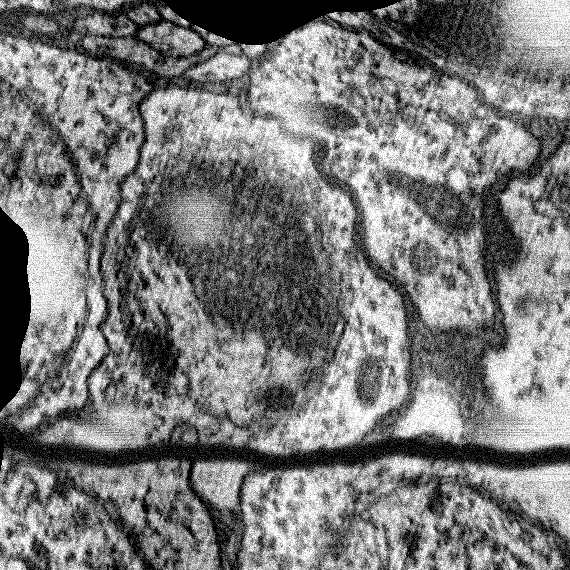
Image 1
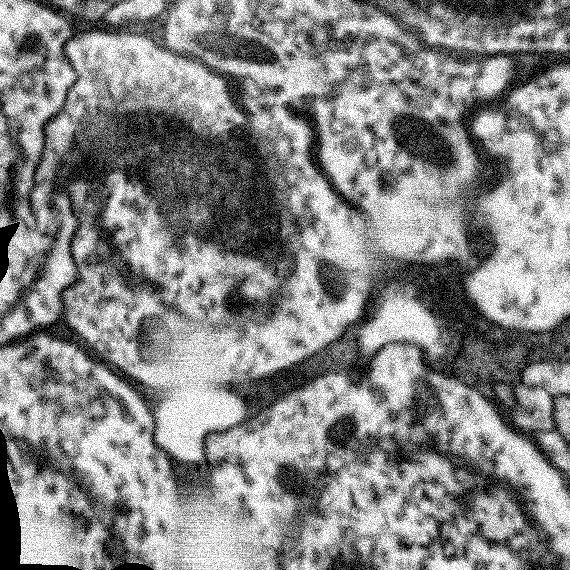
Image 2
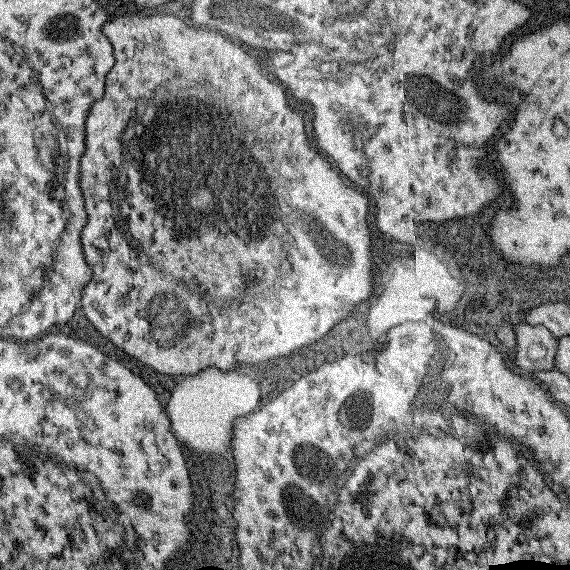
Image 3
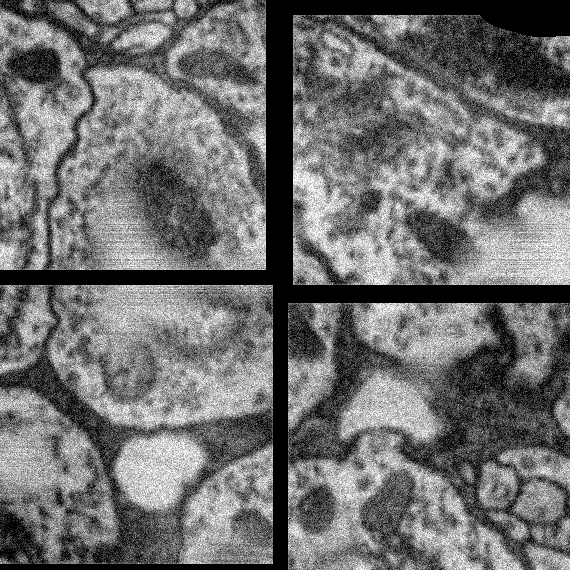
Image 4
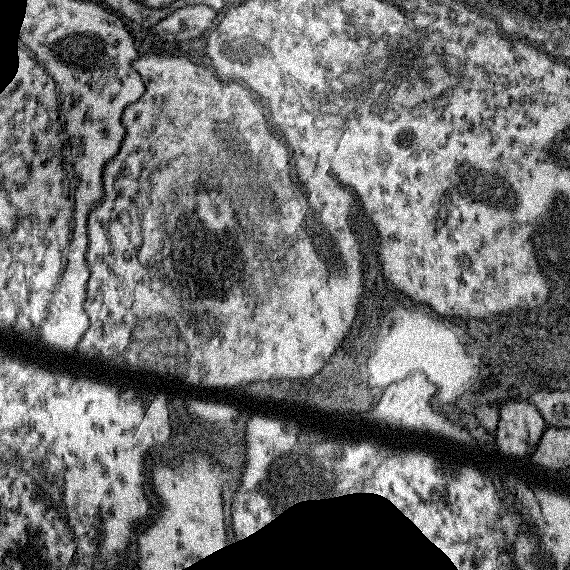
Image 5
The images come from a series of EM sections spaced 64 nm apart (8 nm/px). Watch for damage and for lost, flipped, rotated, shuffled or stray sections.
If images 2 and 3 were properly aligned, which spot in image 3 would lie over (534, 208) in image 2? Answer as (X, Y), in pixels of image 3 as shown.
(536, 151)

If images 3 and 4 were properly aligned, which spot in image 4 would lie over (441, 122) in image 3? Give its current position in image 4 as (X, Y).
(439, 253)

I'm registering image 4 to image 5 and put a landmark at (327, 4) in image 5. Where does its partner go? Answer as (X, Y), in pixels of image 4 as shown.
(304, 42)

